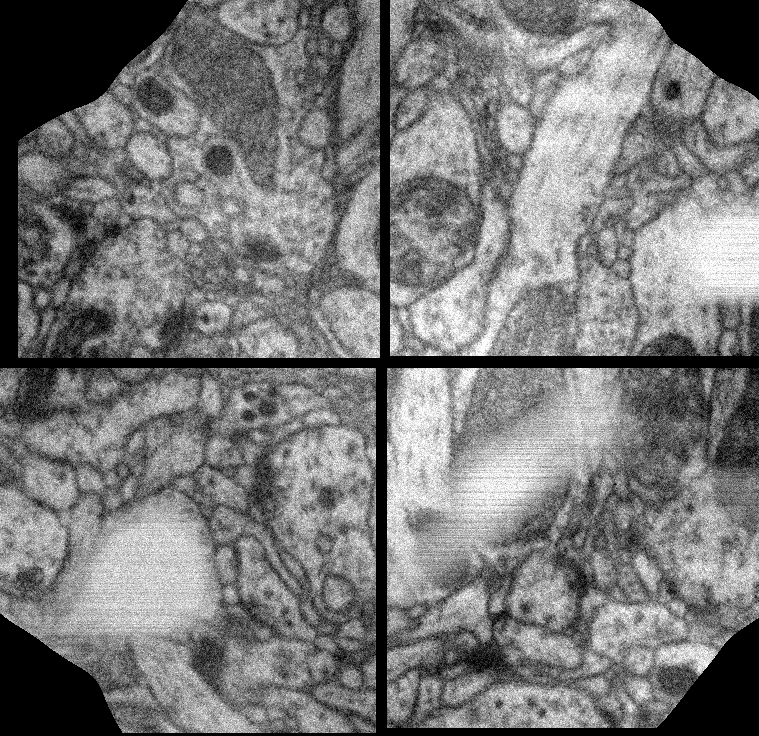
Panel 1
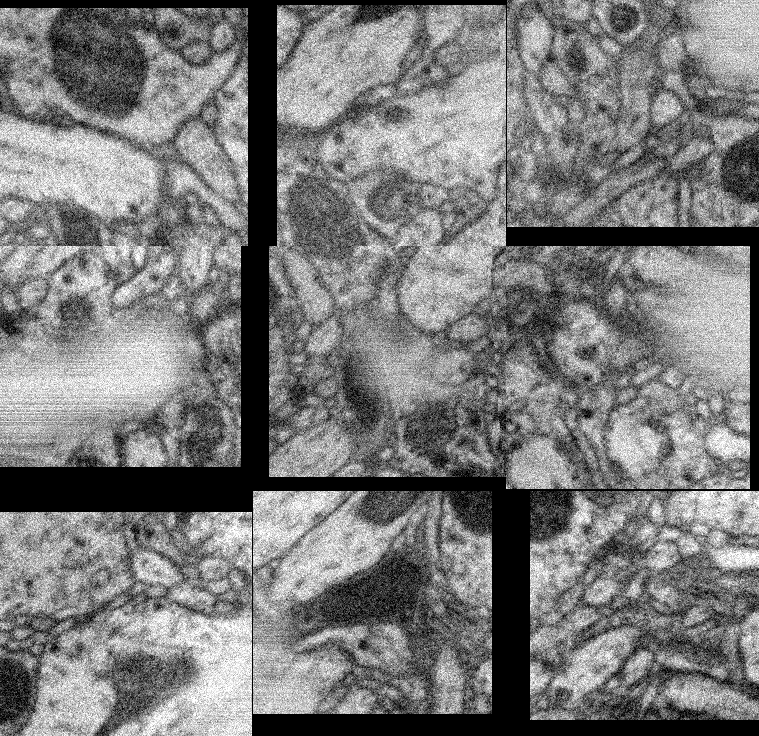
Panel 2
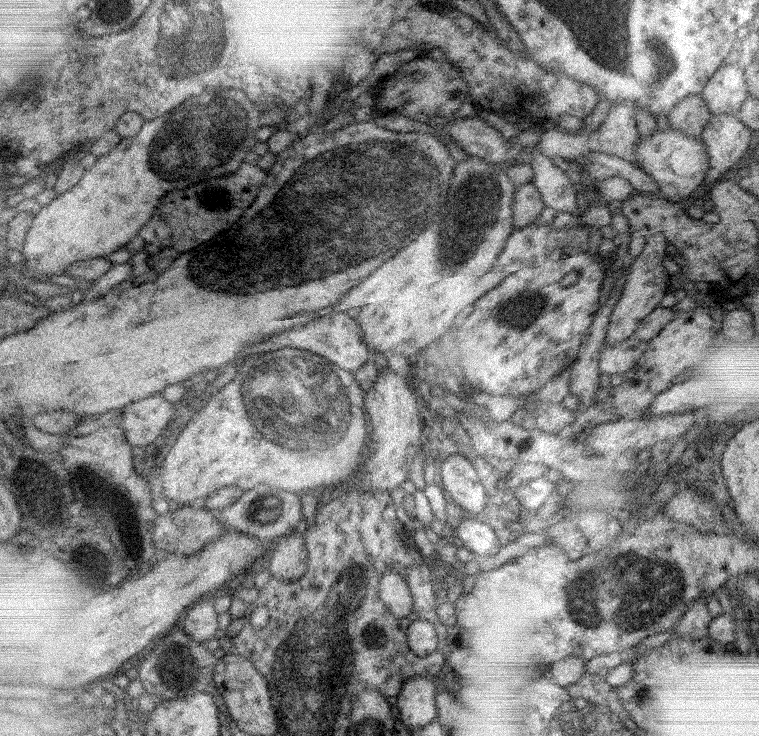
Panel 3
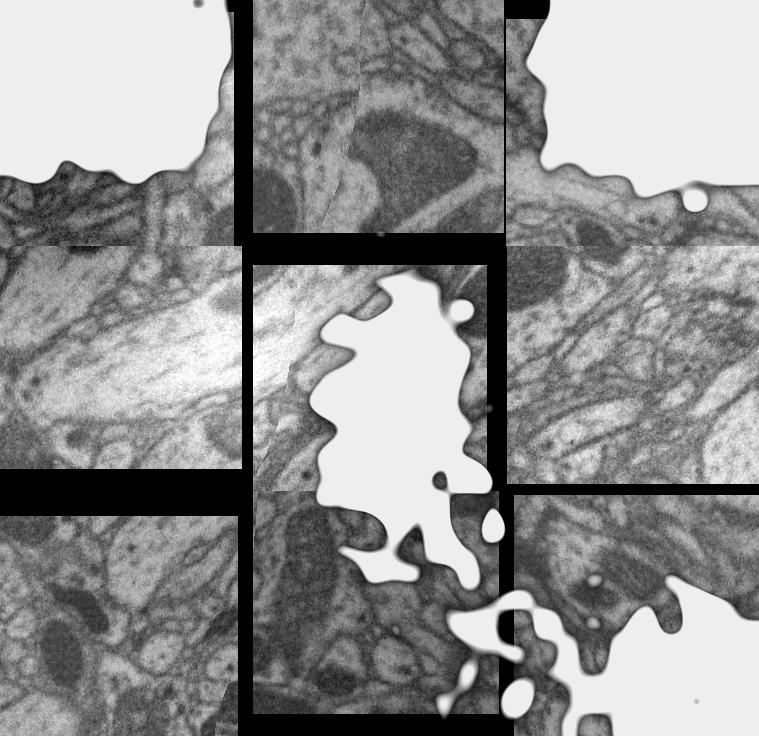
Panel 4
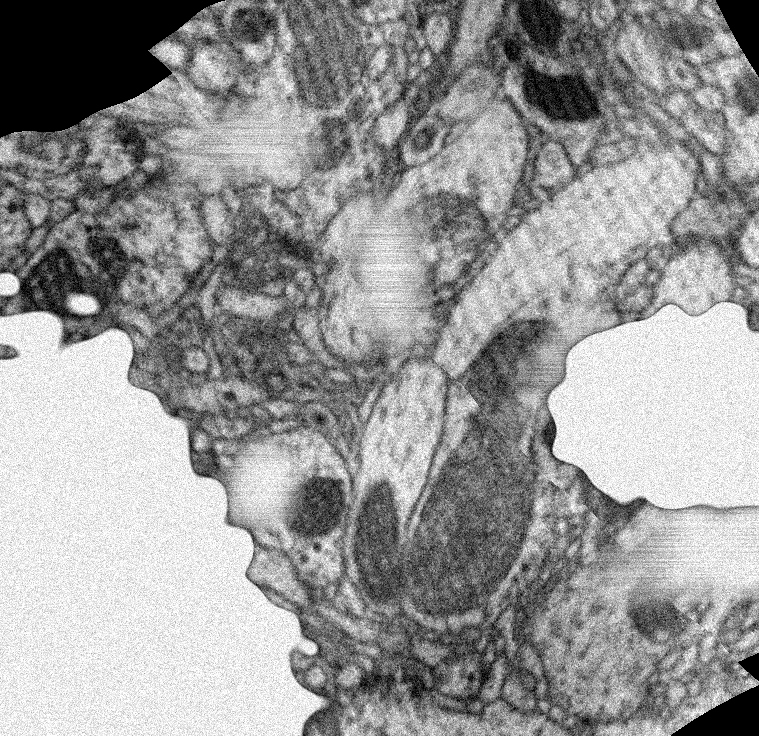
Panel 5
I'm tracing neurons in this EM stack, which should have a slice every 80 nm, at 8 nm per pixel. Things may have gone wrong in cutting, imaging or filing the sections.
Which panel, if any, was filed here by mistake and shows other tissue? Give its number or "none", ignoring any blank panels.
none

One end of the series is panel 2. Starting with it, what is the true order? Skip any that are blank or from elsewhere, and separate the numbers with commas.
2, 4, 5, 3, 1

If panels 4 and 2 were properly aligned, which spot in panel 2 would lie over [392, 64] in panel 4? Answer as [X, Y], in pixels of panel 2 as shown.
[139, 598]

